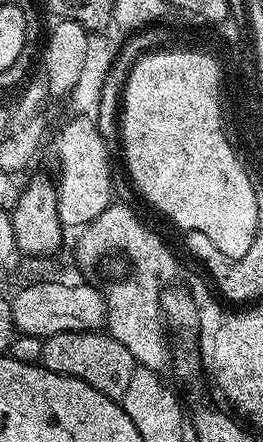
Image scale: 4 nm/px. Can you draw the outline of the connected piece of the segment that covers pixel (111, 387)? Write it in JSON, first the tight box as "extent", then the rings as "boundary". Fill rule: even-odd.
{"extent":[40,331,136,402],"boundary":[[[60,331],[45,338],[40,364],[56,375],[80,379],[88,383],[88,387],[96,387],[100,395],[108,395],[117,402],[121,402],[136,366],[128,347],[116,343],[105,331]]]}

